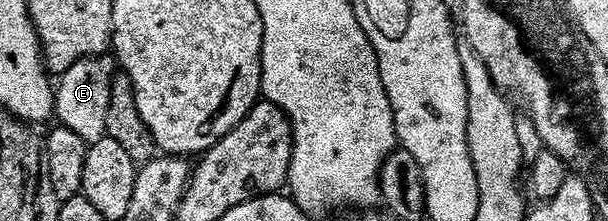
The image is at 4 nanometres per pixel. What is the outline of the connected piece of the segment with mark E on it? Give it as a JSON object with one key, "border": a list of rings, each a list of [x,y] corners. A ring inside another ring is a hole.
{"border":[[[110,54],[90,55],[65,69],[54,84],[54,118],[62,126],[73,129],[89,145],[106,135],[105,113],[109,109],[109,89],[117,74],[117,63]],[[59,118],[59,119],[58,119]]]}

